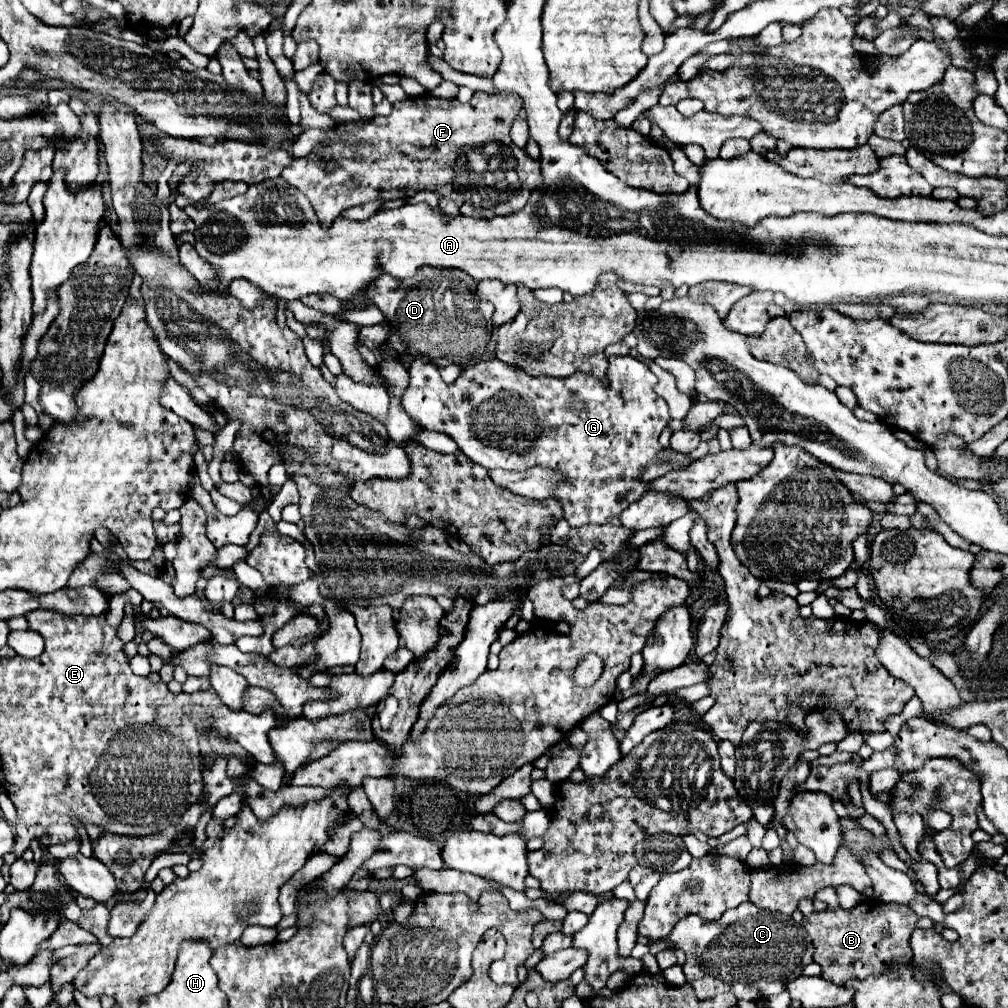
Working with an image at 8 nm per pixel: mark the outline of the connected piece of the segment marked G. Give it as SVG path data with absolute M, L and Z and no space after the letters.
M610 356L610 368L606 372L606 384L576 372L564 378L552 376L528 376L522 368L500 362L498 358L470 364L454 384L444 384L438 374L438 366L416 358L410 366L410 386L402 396L406 414L420 422L426 430L444 432L454 438L458 448L476 464L484 468L502 470L528 470L532 466L552 468L562 472L564 484L556 488L554 498L564 508L564 518L570 526L582 524L606 524L612 516L618 516L632 502L640 500L650 488L648 484L670 470L688 468L694 458L688 454L670 452L668 460L660 458L664 448L658 442L660 432L668 426L668 404L654 392L658 378L650 366L632 356Z

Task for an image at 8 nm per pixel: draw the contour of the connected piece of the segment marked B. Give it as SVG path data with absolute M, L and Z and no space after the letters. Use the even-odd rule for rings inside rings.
M876 898L864 900L852 910L824 910L804 916L804 928L814 942L814 962L822 966L822 976L834 984L850 978L864 980L872 972L884 972L896 964L912 962L910 936L916 930L918 916L904 904L884 904ZM876 902L876 904L870 904Z

